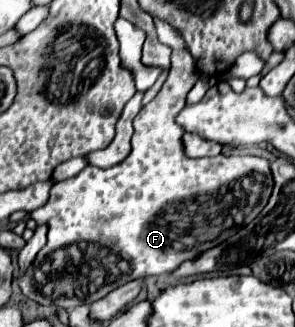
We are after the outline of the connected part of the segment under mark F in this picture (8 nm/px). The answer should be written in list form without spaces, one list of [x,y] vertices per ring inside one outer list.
[[[154,19],[154,25],[158,39],[172,47],[172,65],[158,95],[134,117],[132,153],[110,169],[86,167],[76,177],[54,183],[48,203],[30,213],[38,225],[48,225],[48,243],[36,255],[32,267],[20,275],[18,283],[22,293],[40,305],[52,309],[64,307],[70,311],[82,303],[92,305],[92,301],[106,297],[112,289],[128,281],[170,273],[180,263],[230,239],[254,221],[270,199],[274,181],[268,159],[256,155],[216,155],[192,159],[184,153],[184,131],[176,125],[176,115],[184,109],[186,93],[194,87],[200,75],[176,31],[158,19]]]

